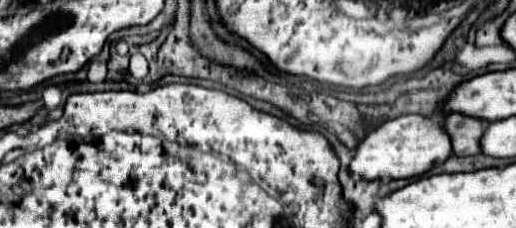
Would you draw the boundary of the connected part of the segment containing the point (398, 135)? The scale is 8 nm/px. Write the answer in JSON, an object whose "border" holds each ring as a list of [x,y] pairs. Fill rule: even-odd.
{"border":[[[404,114],[394,120],[384,122],[380,128],[370,132],[366,140],[358,146],[350,172],[360,178],[414,178],[422,176],[434,166],[444,164],[452,156],[452,142],[444,134],[444,126],[432,118],[420,114]]]}

